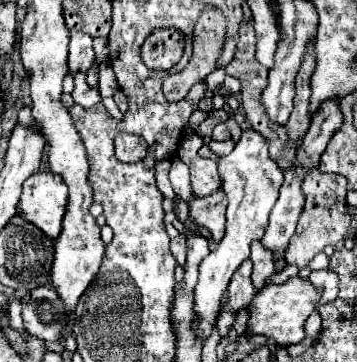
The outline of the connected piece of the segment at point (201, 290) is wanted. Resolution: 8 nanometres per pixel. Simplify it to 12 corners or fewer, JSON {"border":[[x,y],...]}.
{"border":[[256,130],[218,160],[226,236],[200,264],[196,340],[250,244],[262,240],[284,174]]}

